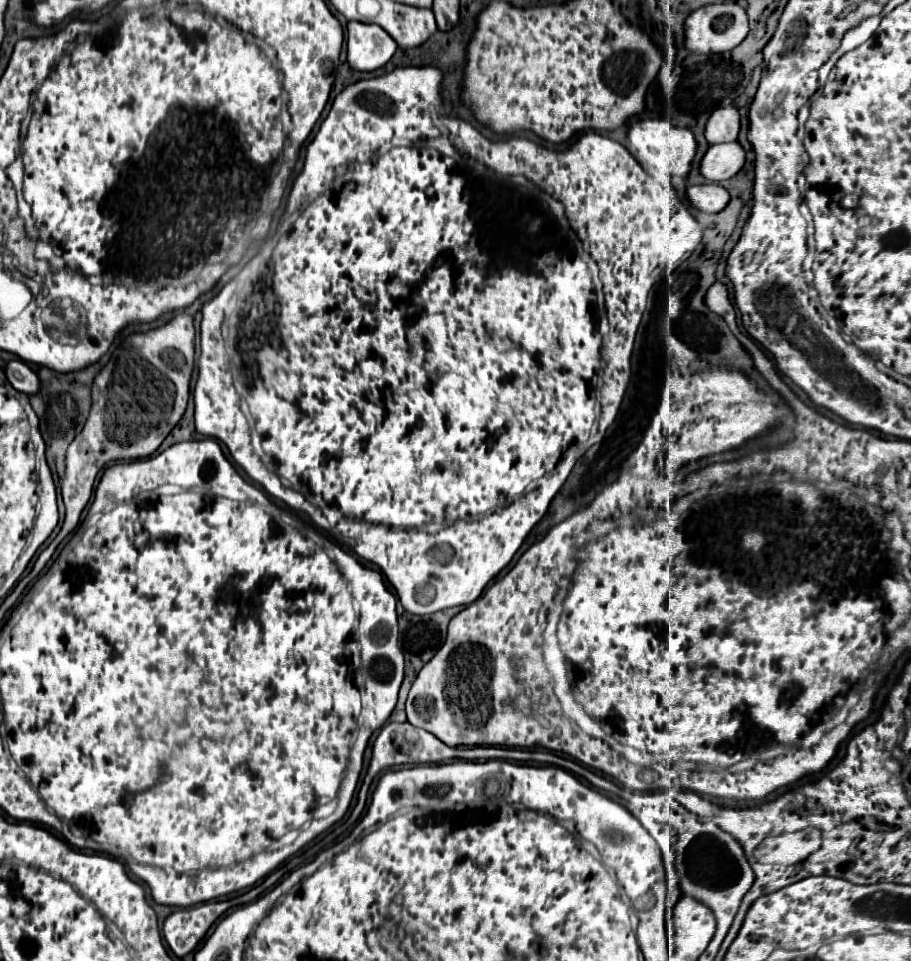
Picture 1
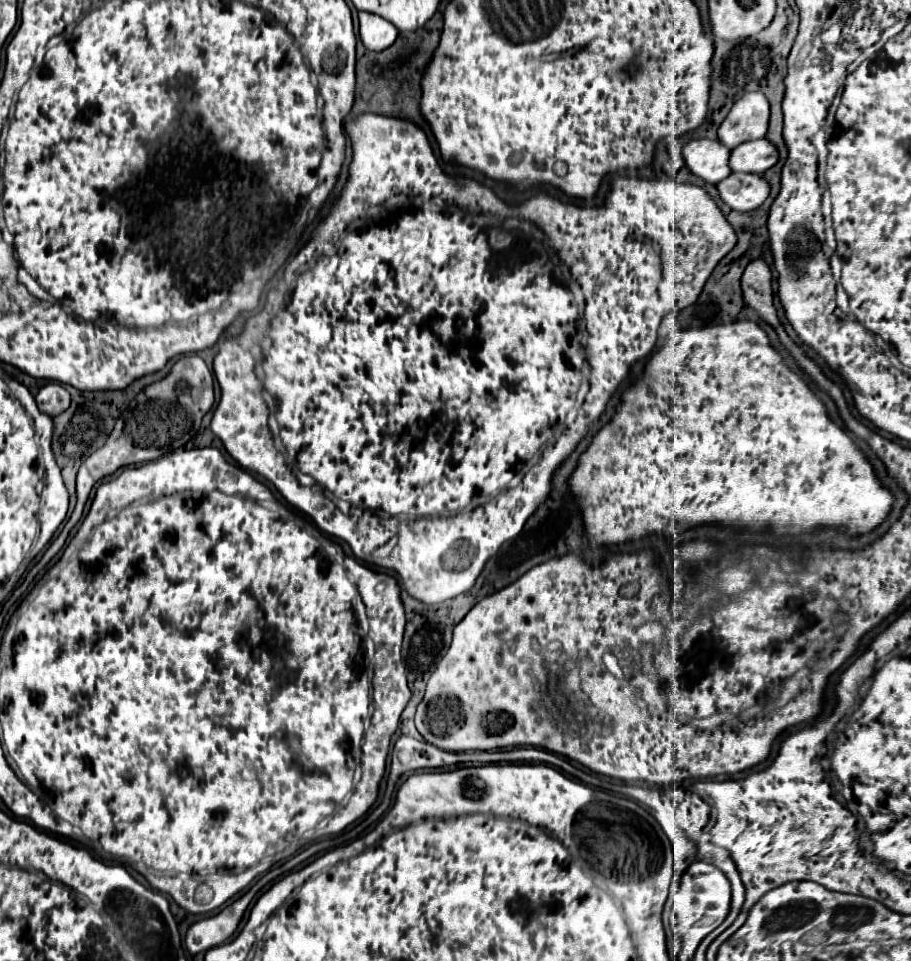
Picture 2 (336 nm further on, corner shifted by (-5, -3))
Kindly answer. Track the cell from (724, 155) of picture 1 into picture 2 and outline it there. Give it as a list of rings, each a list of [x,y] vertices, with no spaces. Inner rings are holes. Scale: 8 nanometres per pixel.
[[[756,139],[756,141],[746,141],[744,145],[738,145],[736,149],[732,149],[730,167],[732,171],[764,173],[770,167],[774,167],[778,159],[780,159],[780,153],[774,143],[770,143],[768,139]]]

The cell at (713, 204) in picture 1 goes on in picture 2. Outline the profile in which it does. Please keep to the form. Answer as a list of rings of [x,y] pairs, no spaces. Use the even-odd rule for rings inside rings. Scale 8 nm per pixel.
[[[732,173],[716,187],[722,201],[734,211],[754,211],[770,195],[770,183],[756,173]]]

